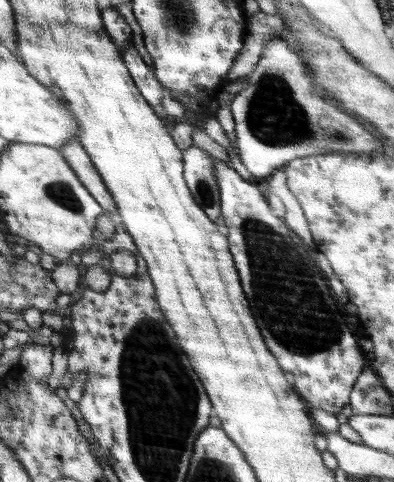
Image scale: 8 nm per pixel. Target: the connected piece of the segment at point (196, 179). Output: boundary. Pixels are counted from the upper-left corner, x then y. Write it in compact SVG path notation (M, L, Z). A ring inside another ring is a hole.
M192 144L183 151L183 177L195 197L196 203L203 208L212 221L220 218L220 191L215 177L211 155Z

